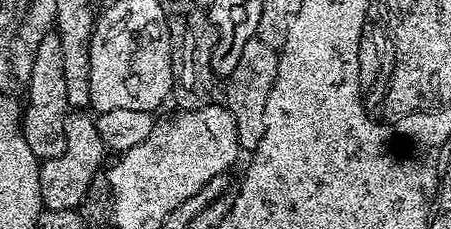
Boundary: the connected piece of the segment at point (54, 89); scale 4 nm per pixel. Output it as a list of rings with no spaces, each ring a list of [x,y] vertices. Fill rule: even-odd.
[[[51,32],[44,36],[36,56],[32,60],[32,72],[28,76],[24,87],[26,106],[21,107],[22,131],[28,148],[32,150],[39,160],[55,158],[62,150],[64,144],[64,120],[71,113],[68,102],[67,85],[64,80],[63,53],[61,40],[57,33]]]

